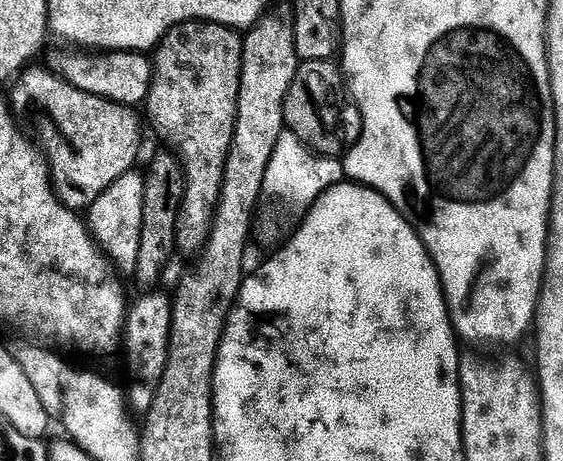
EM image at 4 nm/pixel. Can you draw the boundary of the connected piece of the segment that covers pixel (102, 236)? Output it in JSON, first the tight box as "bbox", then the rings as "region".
{"bbox":[87,173,145,277],"region":[[[130,173],[119,177],[87,208],[87,227],[108,262],[129,277],[136,276],[139,261],[139,237],[143,237],[143,201],[145,175]]]}

